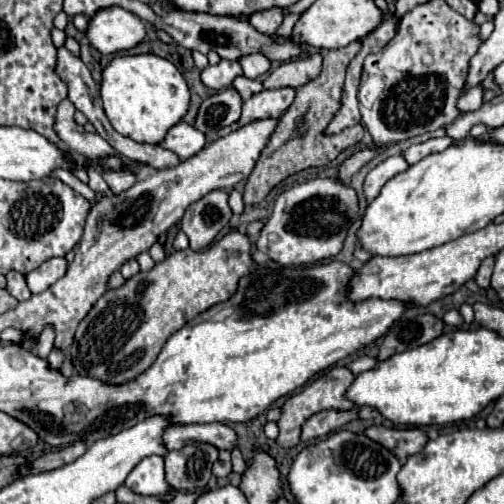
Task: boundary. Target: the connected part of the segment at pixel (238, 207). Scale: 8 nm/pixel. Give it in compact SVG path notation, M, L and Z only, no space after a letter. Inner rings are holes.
M236 189L228 191L228 205L234 213L242 213L244 211L244 203L242 203L242 193Z

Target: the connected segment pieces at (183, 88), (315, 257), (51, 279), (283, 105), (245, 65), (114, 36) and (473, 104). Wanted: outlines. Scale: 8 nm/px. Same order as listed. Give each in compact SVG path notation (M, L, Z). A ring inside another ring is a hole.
M158 55L116 57L102 73L102 103L112 127L138 143L160 145L166 133L182 121L190 105L190 91L182 73Z
M316 177L284 191L276 203L272 217L266 221L256 247L268 253L280 265L306 265L328 257L336 257L342 251L344 239L354 221L360 221L360 207L356 191L336 177ZM276 233L278 241L270 243L268 237Z
M48 259L48 263L42 263L36 271L30 271L26 275L28 289L32 293L42 293L50 285L54 285L64 273L66 273L66 259Z
M284 87L284 89L274 89L274 91L260 91L258 95L252 95L248 101L244 101L242 105L242 117L238 119L238 123L232 123L224 129L218 131L218 137L224 137L248 123L252 123L254 119L264 119L264 117L282 117L284 111L292 105L294 101L294 89Z
M260 53L246 55L244 59L240 59L240 65L248 79L258 79L258 75L264 75L270 71L270 61Z
M118 5L96 11L96 15L90 17L86 31L90 45L104 55L132 49L144 39L144 35L144 21Z
M474 85L472 89L470 89L470 93L466 91L462 97L460 97L460 114L467 113L468 111L474 111L474 109L478 109L482 103L484 103L484 87L482 85Z

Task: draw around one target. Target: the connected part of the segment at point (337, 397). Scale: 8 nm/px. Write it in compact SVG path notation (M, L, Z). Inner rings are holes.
M332 367L324 375L320 375L312 383L308 383L300 393L294 393L292 397L288 397L284 407L282 407L282 415L278 419L280 435L278 435L276 443L280 447L286 447L286 449L296 447L300 443L302 425L306 423L306 419L310 419L318 411L324 411L324 409L352 409L354 403L346 397L346 391L354 383L354 379L356 379L356 375L348 367Z

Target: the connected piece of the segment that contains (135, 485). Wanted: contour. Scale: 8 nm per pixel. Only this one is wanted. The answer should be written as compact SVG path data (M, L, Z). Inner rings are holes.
M152 455L142 459L126 477L126 487L132 487L138 495L164 495L170 491L170 483L166 481L164 457Z

